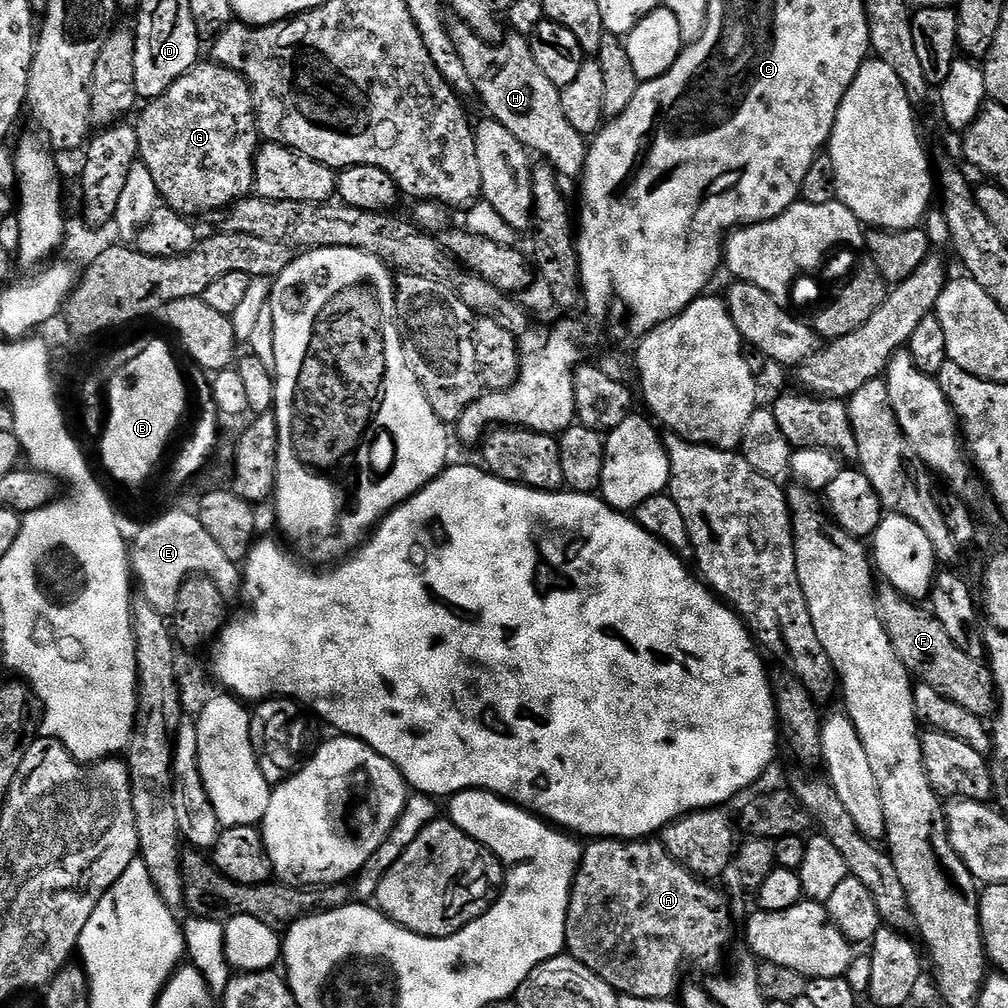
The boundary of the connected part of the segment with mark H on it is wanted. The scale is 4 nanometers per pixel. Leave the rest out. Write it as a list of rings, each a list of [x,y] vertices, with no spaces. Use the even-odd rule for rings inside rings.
[[[463,22],[453,23],[450,31],[462,64],[472,79],[475,95],[480,95],[488,111],[485,113],[502,122],[502,126],[506,126],[506,130],[510,130],[510,134],[514,134],[529,153],[536,155],[537,152],[561,177],[579,177],[586,166],[589,141],[570,126],[562,110],[560,89],[546,78],[546,74],[542,74],[538,62],[534,62],[529,37],[508,34],[504,44],[492,44],[496,42],[489,42]]]

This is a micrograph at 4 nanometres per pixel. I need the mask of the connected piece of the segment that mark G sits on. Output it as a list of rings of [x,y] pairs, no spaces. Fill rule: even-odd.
[[[198,62],[186,74],[182,74],[182,78],[175,80],[170,86],[170,90],[166,90],[166,94],[147,101],[143,105],[144,109],[142,109],[143,107],[139,109],[139,112],[141,111],[140,117],[134,120],[140,146],[139,159],[150,170],[150,174],[154,174],[154,182],[160,191],[161,201],[167,207],[173,208],[175,212],[183,212],[189,218],[195,217],[195,212],[212,212],[215,208],[220,208],[219,210],[227,209],[236,201],[244,199],[245,196],[253,195],[256,186],[256,154],[262,144],[260,127],[256,124],[256,98],[246,77],[221,64],[215,62],[204,63]]]

